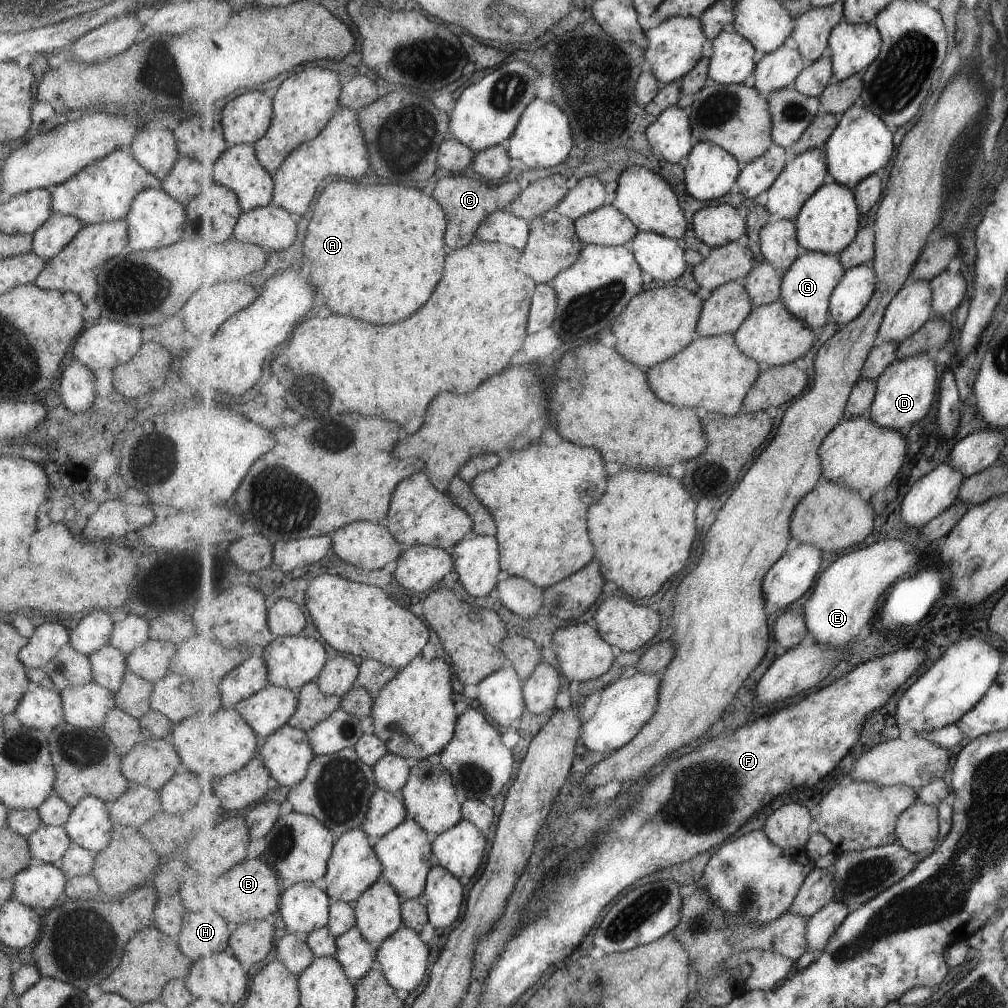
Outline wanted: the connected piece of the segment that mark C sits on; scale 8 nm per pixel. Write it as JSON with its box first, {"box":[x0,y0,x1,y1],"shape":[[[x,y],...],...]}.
{"box":[432,173,521,249],"shape":[[[462,173],[440,178],[436,182],[432,195],[442,205],[448,218],[445,235],[446,244],[449,244],[452,249],[460,249],[465,244],[471,244],[483,220],[494,212],[508,210],[510,204],[521,194],[521,184],[519,184],[518,180],[503,182],[499,186],[489,186],[489,184],[485,184],[481,180],[463,176]]]}

